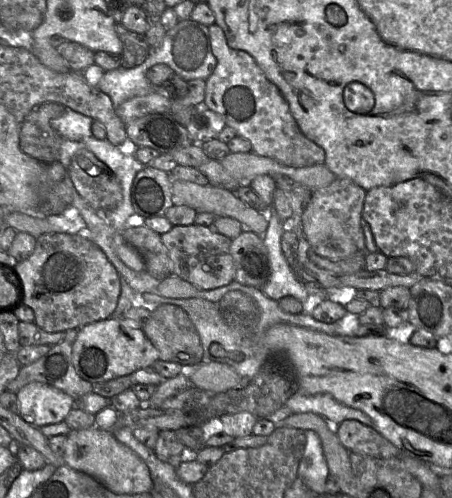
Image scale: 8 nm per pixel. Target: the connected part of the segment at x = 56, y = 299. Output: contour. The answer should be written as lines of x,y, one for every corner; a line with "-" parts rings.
47,233
37,238
34,251
26,259
16,262
16,269
21,276
25,290
25,304
34,312
34,323
42,330
54,333
65,332
69,329
80,329
81,327
107,319
111,317
116,309
119,299
121,286
120,277
113,264
107,259
102,250
87,235
68,234
68,233

